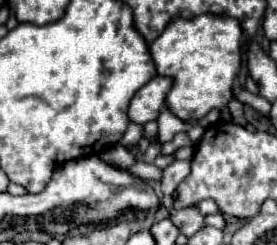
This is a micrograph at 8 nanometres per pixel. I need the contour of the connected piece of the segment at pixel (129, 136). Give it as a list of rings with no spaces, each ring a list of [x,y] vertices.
[[[130,122],[119,144],[125,146],[127,149],[130,149],[134,145],[138,144],[142,136],[143,136],[143,126],[140,124]]]

